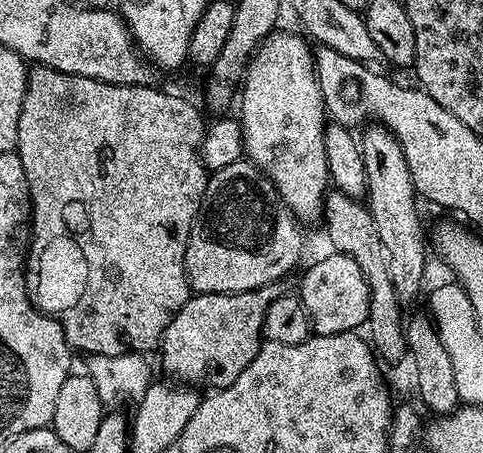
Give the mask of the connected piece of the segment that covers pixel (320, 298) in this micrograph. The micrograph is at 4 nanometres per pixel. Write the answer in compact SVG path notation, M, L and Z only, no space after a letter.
M329 252L326 258L319 259L302 276L299 297L309 317L309 324L314 335L356 331L368 323L369 289L367 280L363 280L363 272L359 270L359 264L355 264L355 260L351 260L351 256L346 254Z

